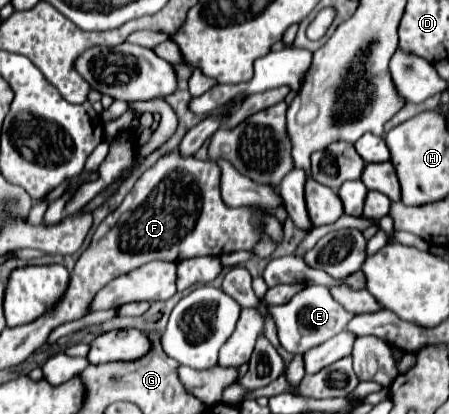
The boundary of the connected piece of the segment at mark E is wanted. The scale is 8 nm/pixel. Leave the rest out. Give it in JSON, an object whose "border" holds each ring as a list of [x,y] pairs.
{"border":[[[310,285],[308,289],[298,291],[286,305],[278,305],[270,309],[276,329],[278,329],[278,339],[280,345],[290,351],[292,355],[304,355],[308,349],[332,339],[340,331],[346,329],[348,321],[354,317],[348,313],[340,303],[334,301],[330,291],[322,285]]]}

